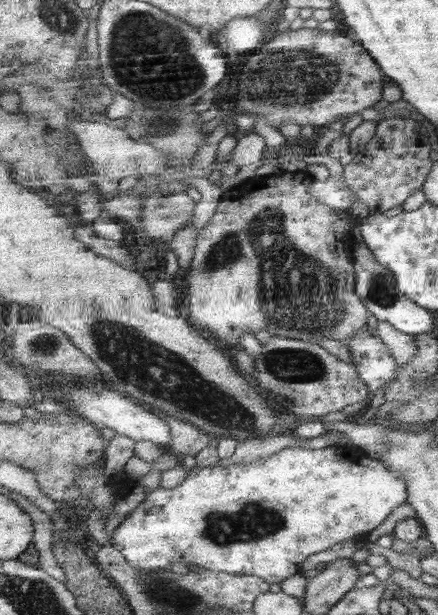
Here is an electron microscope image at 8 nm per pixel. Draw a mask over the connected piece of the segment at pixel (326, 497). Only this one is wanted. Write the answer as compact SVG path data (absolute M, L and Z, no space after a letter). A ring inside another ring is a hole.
M334 445L313 450L302 449L300 447L285 448L278 452L278 454L274 454L274 456L266 459L266 461L258 461L257 464L238 464L227 468L216 465L215 467L204 469L197 466L190 470L189 478L182 486L168 489L160 487L149 493L146 500L136 509L132 510L130 516L118 526L113 534L112 544L126 555L126 558L134 567L140 567L144 571L169 570L172 562L184 562L184 564L198 564L198 566L202 566L202 569L206 566L206 569L213 571L262 576L262 578L266 578L272 584L283 583L291 576L294 576L297 567L304 564L310 556L314 556L318 552L324 552L324 550L332 548L334 544L354 540L354 538L359 538L363 534L370 534L372 530L382 526L394 514L394 510L398 506L409 502L410 491L406 479L390 470L384 463L374 460L373 457L354 445L352 445L352 448L343 448L343 446L338 448L338 445Z

